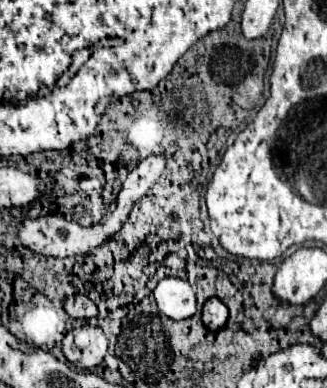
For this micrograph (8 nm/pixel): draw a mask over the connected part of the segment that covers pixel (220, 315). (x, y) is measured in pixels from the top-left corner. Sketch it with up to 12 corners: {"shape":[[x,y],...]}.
{"shape":[[217,297],[205,301],[203,323],[217,331],[229,311]]}

